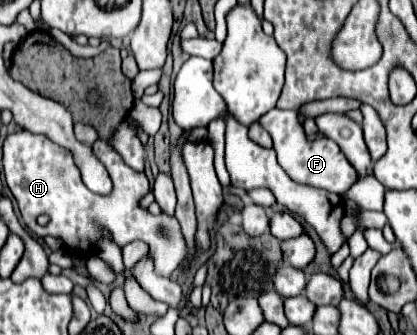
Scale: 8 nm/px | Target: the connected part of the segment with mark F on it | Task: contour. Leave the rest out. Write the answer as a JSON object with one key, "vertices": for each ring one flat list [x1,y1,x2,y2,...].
{"vertices":[[274,108,266,114,262,114,262,118,258,118,256,122,272,136,274,150,278,154,278,162,294,182,314,186,314,188,322,188,322,190,344,196,348,192,348,188,358,180,354,168,350,166,350,162,346,160,346,156,342,154,340,146,334,140,330,140,330,138,308,140,306,138,302,124,298,122,296,112]]}

